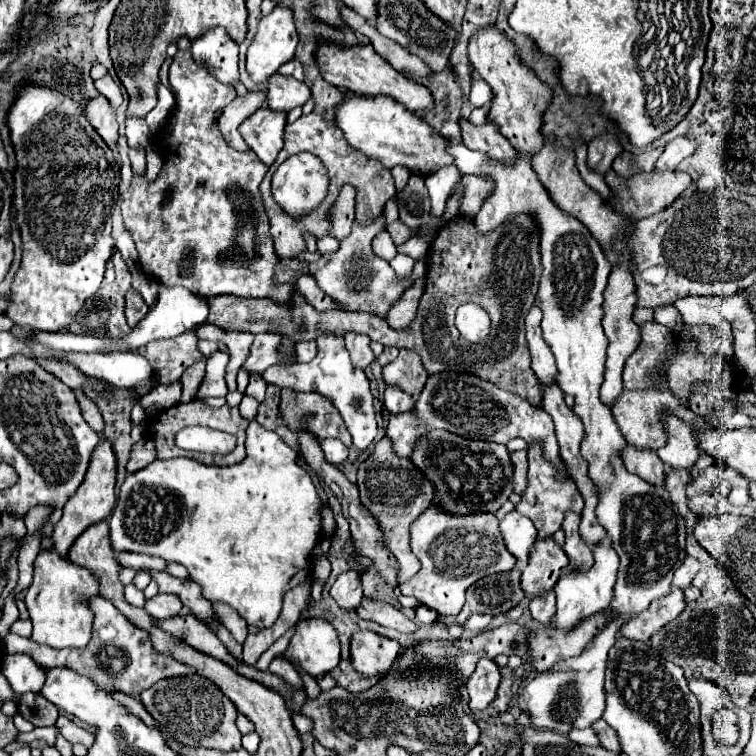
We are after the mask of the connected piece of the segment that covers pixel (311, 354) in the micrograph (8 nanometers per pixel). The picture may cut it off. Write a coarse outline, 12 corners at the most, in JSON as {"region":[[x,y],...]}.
{"region":[[315,341],[296,344],[297,362],[311,361],[317,354]]}

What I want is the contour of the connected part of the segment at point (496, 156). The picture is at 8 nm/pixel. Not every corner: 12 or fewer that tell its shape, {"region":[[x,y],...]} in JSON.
{"region":[[461,120],[467,148],[511,166],[515,150],[495,124]]}

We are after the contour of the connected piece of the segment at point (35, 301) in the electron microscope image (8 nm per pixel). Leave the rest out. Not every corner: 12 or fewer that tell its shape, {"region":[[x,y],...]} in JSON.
{"region":[[73,100],[9,110],[7,316],[63,332],[115,242],[113,152]]}

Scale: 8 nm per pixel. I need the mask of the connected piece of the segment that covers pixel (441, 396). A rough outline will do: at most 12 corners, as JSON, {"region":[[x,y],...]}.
{"region":[[431,374],[415,412],[385,436],[407,456],[433,428],[471,440],[539,442],[557,480],[551,416],[477,376]]}

